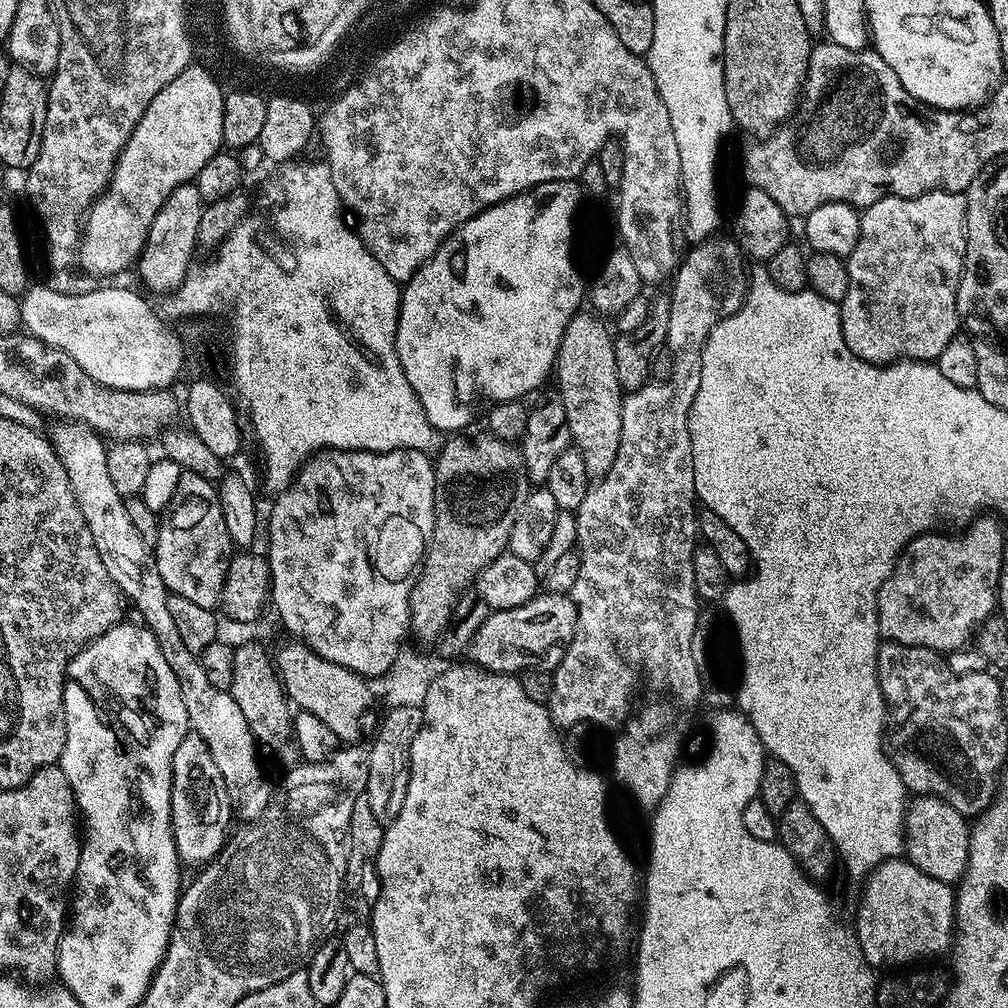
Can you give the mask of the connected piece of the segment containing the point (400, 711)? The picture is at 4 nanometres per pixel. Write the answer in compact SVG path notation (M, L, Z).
M414 706L389 707L375 729L376 741L367 749L369 758L369 780L366 795L374 818L385 826L392 824L402 814L402 802L406 802L408 785L408 751L412 745L414 722L422 716L420 708Z

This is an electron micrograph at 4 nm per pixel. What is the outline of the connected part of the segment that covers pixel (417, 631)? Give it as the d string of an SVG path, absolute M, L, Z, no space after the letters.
M484 430L473 436L464 435L468 434L449 435L434 460L434 526L410 594L408 619L411 635L416 635L424 644L435 645L439 641L452 620L452 610L460 597L473 587L476 577L494 562L494 558L504 555L514 518L518 518L518 510L522 510L522 502L526 502L530 491L524 455L515 443L500 440Z

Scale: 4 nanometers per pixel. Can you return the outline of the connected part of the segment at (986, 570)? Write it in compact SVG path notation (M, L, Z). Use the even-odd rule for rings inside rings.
M978 518L974 520L971 526L963 531L965 533L962 536L940 536L941 534L936 534L931 538L911 540L911 542L907 544L903 552L901 552L899 560L896 561L896 565L890 574L890 578L886 578L886 582L882 582L882 586L878 590L876 606L878 626L880 627L881 637L883 637L885 641L893 644L905 644L906 646L929 648L935 652L947 654L956 651L957 648L965 647L965 644L969 641L969 638L973 635L973 632L978 625L983 623L985 619L997 611L1000 567L1002 566L1002 558L1006 555L1006 548L1004 548L1004 532L992 520L995 519Z

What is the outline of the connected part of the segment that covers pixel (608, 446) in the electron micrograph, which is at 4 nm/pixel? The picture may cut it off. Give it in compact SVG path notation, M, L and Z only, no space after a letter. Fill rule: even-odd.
M587 311L577 312L562 334L554 381L560 387L558 398L566 410L572 444L582 454L588 477L599 478L606 475L610 466L614 466L614 458L618 458L618 442L622 434L622 389L614 358L613 333L608 333L603 319Z

